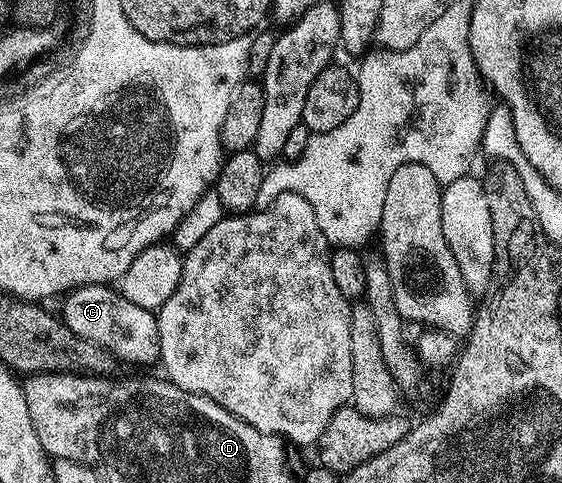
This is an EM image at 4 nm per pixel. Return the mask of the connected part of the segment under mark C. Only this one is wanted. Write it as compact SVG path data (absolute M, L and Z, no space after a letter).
M101 283L76 287L62 301L60 318L68 325L68 329L72 329L72 333L76 333L76 337L84 337L84 341L92 341L92 345L102 348L107 356L115 355L126 363L157 364L159 362L160 337L154 311L135 305L118 289Z

